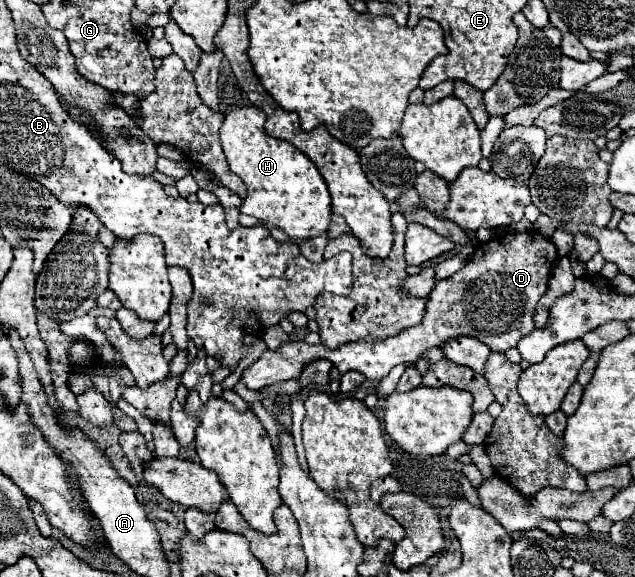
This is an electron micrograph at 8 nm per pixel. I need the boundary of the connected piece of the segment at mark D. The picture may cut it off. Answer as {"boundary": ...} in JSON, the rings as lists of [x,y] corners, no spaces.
{"boundary":[[[529,230],[529,232],[507,232],[501,236],[495,236],[493,240],[479,244],[473,258],[459,270],[455,272],[451,278],[437,282],[437,286],[433,288],[431,296],[427,298],[427,308],[425,308],[425,316],[417,326],[405,328],[401,334],[391,336],[387,340],[357,340],[351,342],[347,346],[339,346],[335,350],[329,350],[323,344],[317,346],[309,346],[305,342],[283,342],[275,352],[267,350],[261,354],[261,358],[251,364],[245,372],[243,372],[243,382],[247,384],[249,390],[261,390],[267,384],[275,384],[281,380],[293,380],[301,374],[301,370],[305,368],[303,364],[309,364],[313,360],[329,360],[333,366],[337,366],[337,370],[341,374],[349,372],[349,370],[357,370],[363,376],[367,376],[369,380],[381,380],[389,374],[389,370],[397,364],[403,362],[415,362],[425,350],[437,346],[439,342],[443,344],[445,340],[453,340],[457,336],[475,336],[477,340],[481,340],[483,344],[487,344],[491,350],[497,352],[507,352],[509,348],[515,348],[517,342],[531,334],[535,330],[533,324],[533,314],[537,308],[539,298],[545,294],[547,290],[547,280],[549,280],[549,272],[553,268],[553,264],[557,262],[557,248],[551,242],[551,238],[543,236],[537,230]]]}

